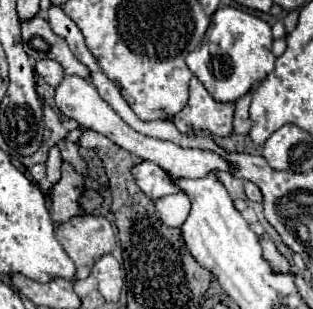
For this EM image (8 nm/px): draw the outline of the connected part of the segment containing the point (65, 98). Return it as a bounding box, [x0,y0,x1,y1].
[54,76,236,178]

